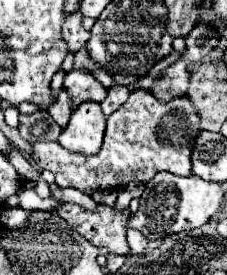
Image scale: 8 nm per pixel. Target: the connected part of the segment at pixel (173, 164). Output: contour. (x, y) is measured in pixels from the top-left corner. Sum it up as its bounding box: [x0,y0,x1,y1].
[30,92,200,194]

